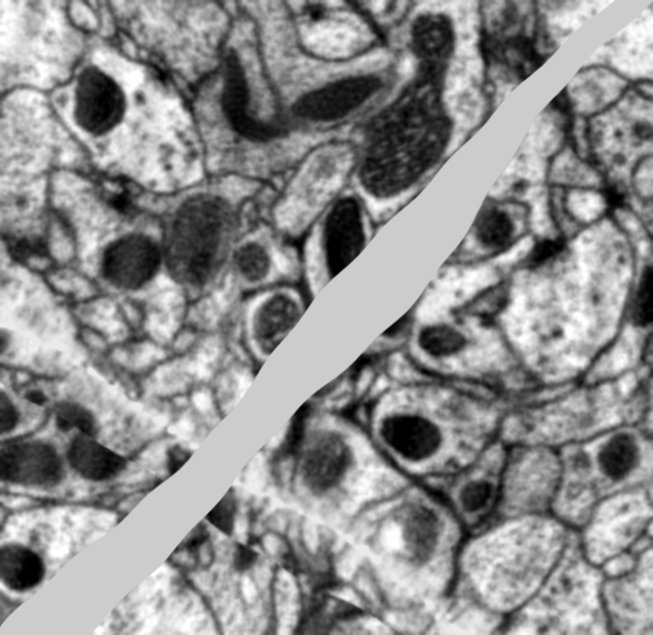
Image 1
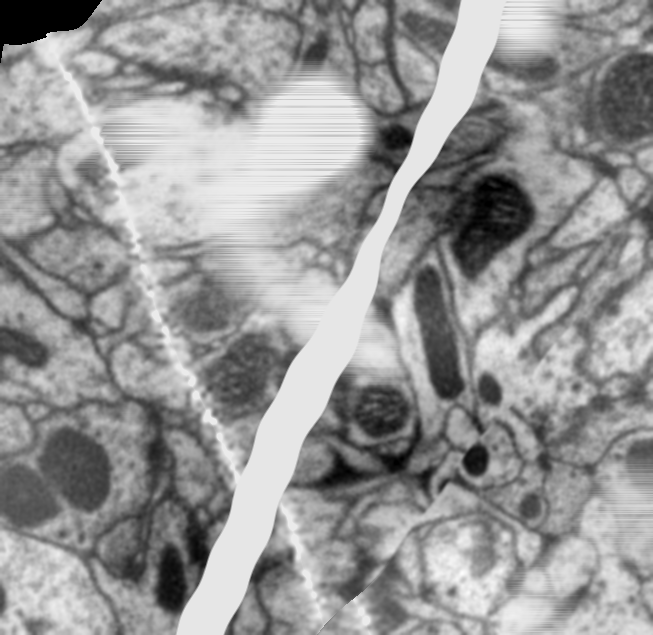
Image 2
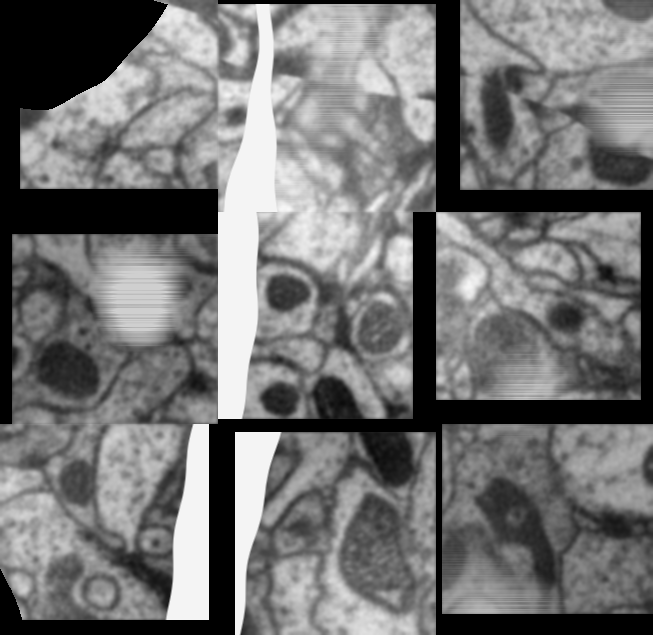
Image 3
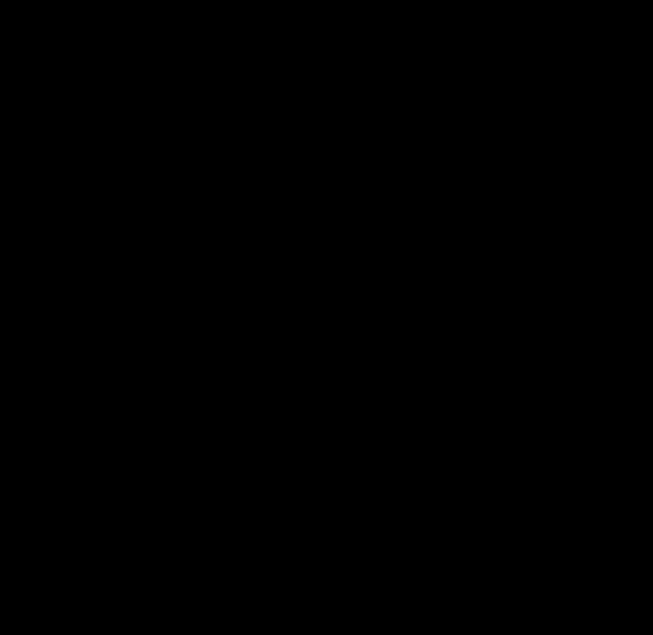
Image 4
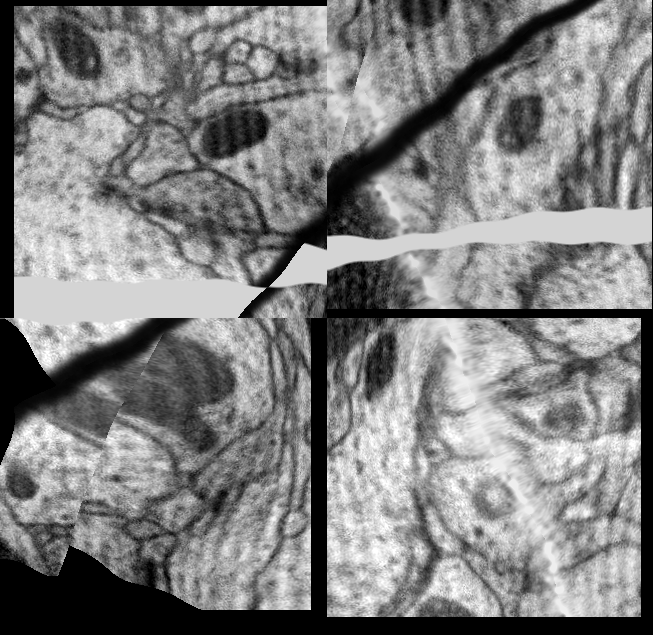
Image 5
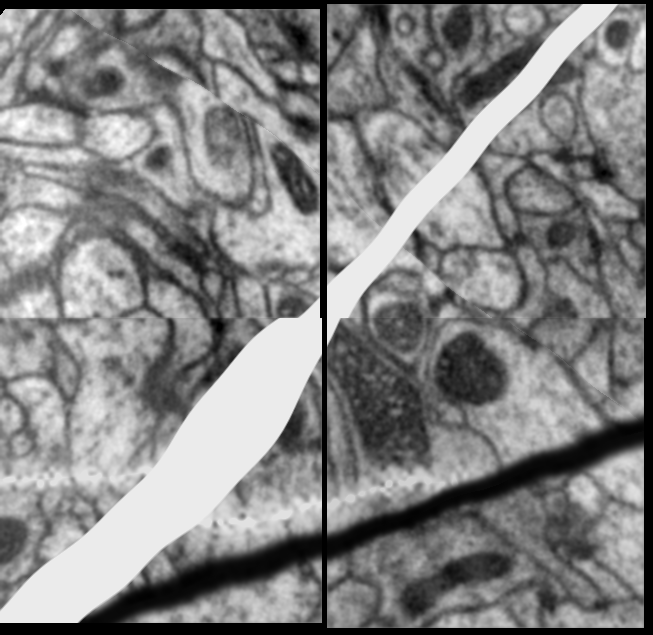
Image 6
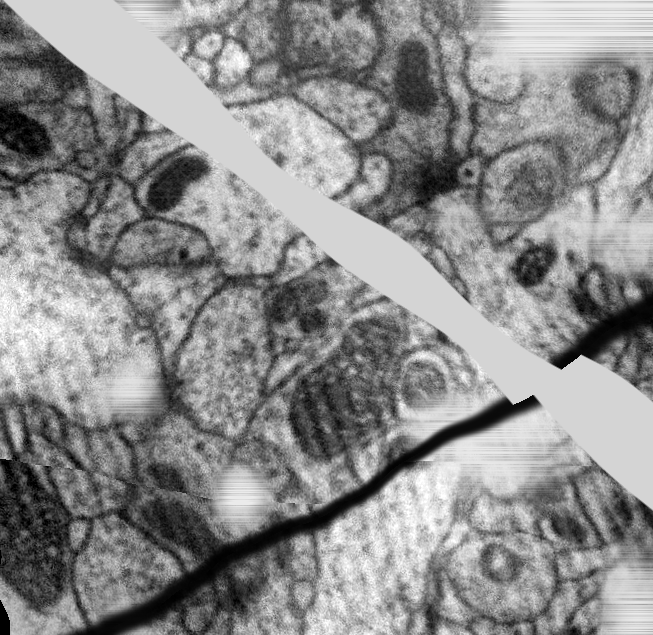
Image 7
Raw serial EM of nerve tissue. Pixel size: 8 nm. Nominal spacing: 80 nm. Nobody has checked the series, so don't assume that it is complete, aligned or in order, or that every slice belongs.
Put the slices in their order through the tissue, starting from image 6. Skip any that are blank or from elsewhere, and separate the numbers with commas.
6, 7, 5, 2, 3, 1

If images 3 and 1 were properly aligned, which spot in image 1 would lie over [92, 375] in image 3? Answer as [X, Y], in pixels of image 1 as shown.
[612, 450]

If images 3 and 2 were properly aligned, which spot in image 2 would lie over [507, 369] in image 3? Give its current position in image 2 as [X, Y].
[222, 289]

